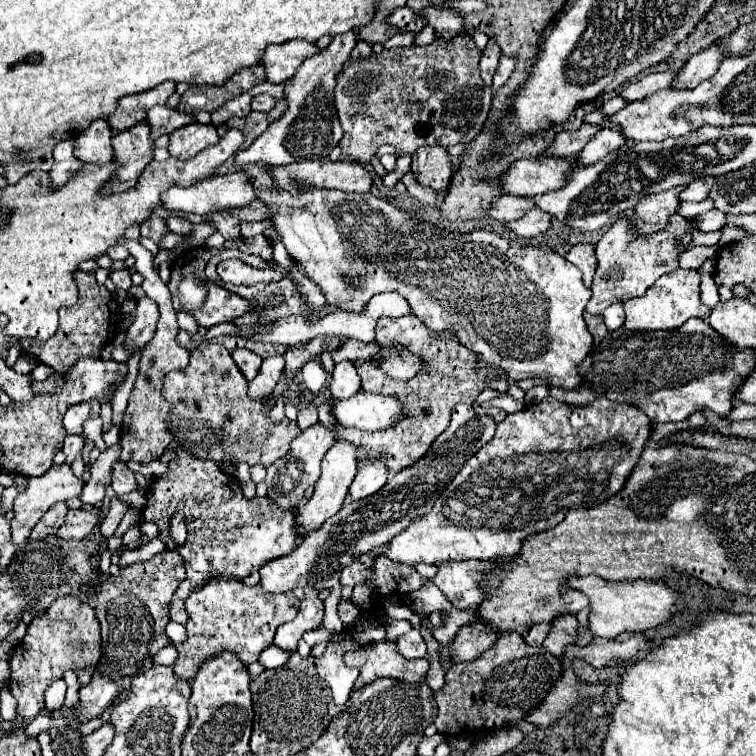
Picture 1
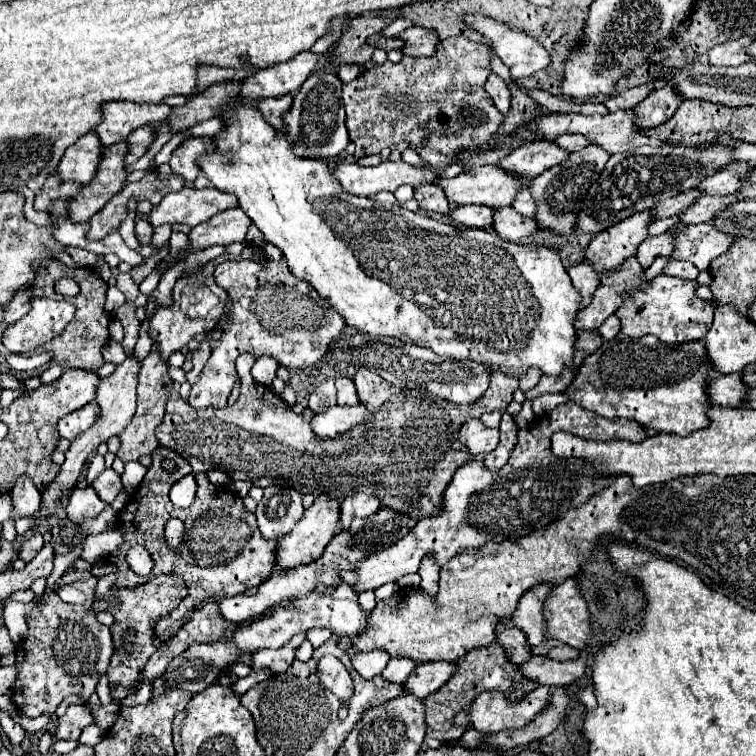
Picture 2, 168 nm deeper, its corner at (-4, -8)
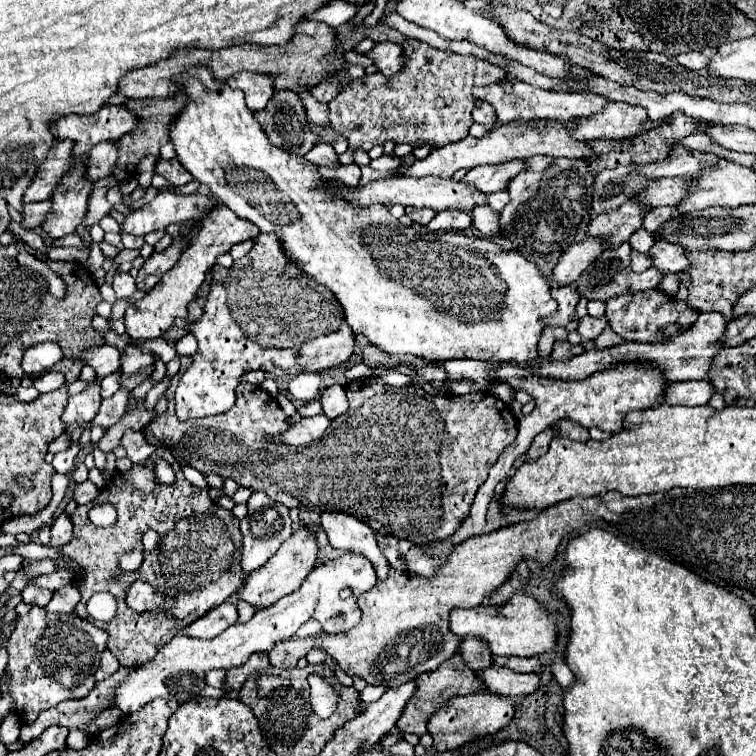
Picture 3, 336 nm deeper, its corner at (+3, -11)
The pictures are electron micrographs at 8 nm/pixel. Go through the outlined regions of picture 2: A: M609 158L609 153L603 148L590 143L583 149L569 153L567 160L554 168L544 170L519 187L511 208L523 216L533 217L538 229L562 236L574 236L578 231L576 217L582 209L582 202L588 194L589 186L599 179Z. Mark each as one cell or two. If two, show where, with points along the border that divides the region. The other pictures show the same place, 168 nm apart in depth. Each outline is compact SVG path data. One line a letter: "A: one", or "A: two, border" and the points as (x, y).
A: two, border (526, 183), (528, 192), (534, 202), (534, 213), (532, 216)

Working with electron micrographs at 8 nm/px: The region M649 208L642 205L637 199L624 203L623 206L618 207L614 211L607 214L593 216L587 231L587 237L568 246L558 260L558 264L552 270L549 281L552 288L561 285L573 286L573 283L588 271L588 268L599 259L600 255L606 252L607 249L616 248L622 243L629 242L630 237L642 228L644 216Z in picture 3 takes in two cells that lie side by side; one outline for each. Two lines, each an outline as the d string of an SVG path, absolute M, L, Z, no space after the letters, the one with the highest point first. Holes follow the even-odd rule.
M637 199L624 203L607 214L593 216L590 220L587 235L609 239L611 248L629 242L630 237L642 228L644 216L649 208Z
M591 235L568 246L549 276L551 287L573 286L573 283L588 271L596 259L599 259L600 255L610 248L609 239Z

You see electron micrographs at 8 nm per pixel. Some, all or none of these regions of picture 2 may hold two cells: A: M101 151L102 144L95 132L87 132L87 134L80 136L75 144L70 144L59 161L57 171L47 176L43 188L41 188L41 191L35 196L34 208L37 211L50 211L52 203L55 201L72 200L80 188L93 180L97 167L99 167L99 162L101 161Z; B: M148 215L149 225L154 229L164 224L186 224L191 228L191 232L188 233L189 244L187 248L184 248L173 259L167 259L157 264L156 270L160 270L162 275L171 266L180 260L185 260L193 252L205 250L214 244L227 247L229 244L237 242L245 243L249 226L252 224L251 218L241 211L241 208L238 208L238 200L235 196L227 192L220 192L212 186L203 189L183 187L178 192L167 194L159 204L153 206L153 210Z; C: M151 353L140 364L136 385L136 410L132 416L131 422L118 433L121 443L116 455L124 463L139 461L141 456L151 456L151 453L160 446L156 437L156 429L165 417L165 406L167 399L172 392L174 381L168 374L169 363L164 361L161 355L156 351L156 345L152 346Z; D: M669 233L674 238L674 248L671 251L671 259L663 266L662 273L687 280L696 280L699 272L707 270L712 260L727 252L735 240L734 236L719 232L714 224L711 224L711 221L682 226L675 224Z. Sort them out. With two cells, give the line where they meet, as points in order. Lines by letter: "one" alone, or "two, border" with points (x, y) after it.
A: two, border (56, 171), (56, 176), (61, 181), (75, 181), (82, 186)
B: two, border (237, 207), (219, 211), (214, 216), (191, 228)
C: one
D: two, border (671, 259), (688, 261), (699, 271)

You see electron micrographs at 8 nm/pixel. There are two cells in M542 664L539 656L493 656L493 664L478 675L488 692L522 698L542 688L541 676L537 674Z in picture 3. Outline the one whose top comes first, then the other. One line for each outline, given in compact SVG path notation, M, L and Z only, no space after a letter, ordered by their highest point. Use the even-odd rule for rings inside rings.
M493 656L493 664L509 667L516 673L534 673L542 668L539 656Z
M491 664L485 671L479 671L478 675L488 692L513 699L534 694L543 686L537 672L516 673L509 667L496 664Z

